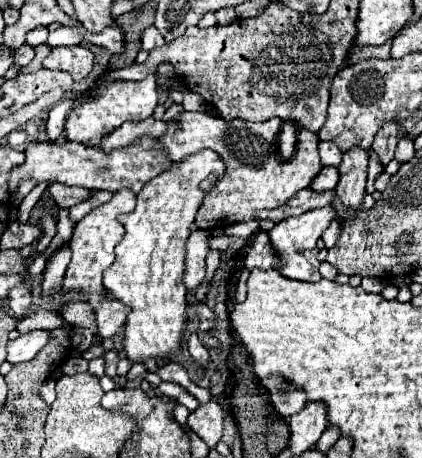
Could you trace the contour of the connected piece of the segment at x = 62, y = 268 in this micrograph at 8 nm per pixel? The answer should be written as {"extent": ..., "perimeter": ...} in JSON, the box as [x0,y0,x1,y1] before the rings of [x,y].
{"extent":[42,246,70,294],"perimeter":[[[62,246],[46,264],[46,270],[44,270],[44,282],[42,282],[42,288],[44,292],[42,294],[56,294],[62,280],[64,280],[64,272],[66,272],[66,266],[70,262],[70,248],[68,246]]]}

